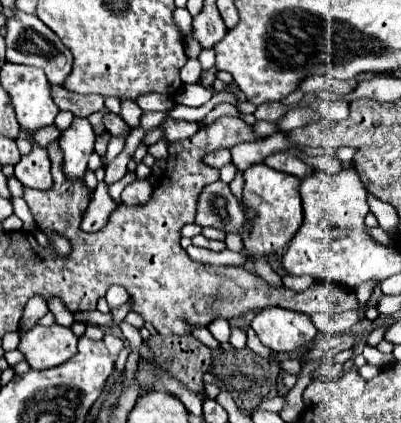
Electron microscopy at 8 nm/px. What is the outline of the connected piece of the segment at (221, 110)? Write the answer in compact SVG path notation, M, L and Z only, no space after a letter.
M222 103L216 106L216 109L213 109L204 119L198 122L200 128L207 127L212 123L212 121L216 120L221 116L233 116L240 117L240 111L234 107L234 105L228 105L228 103Z

